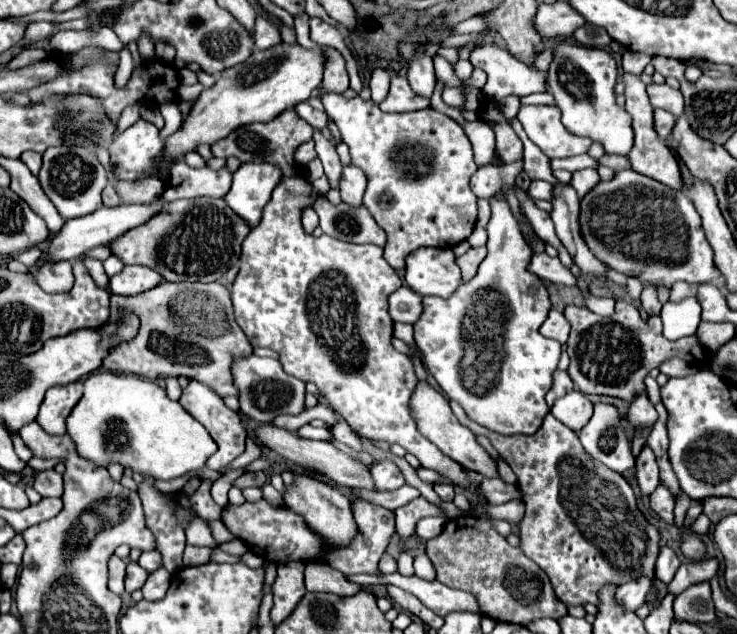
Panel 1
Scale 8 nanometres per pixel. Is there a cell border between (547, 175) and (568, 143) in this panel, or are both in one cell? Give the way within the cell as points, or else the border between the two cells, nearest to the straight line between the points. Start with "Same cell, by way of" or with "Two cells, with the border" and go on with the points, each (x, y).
Two cells, with the border (516, 116), (523, 125), (523, 130), (525, 130), (529, 140), (536, 144), (550, 159)

